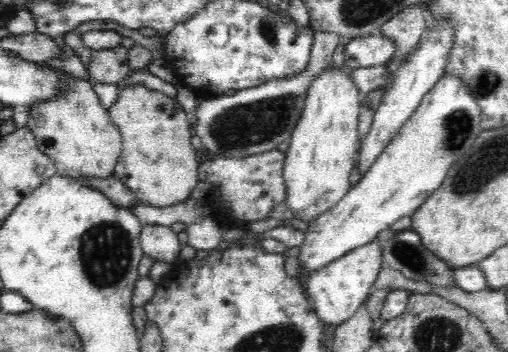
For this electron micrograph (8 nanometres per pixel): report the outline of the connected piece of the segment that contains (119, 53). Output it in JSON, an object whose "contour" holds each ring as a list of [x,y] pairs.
{"contour":[[[118,44],[116,47],[92,51],[87,72],[98,83],[117,85],[118,81],[128,78],[132,73],[128,49]]]}

